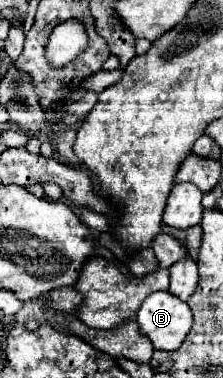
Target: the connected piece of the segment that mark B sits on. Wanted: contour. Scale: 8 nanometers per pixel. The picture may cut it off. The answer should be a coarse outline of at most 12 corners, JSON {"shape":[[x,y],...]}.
{"shape":[[154,292],[136,322],[154,350],[178,350],[192,328],[186,302]]}

